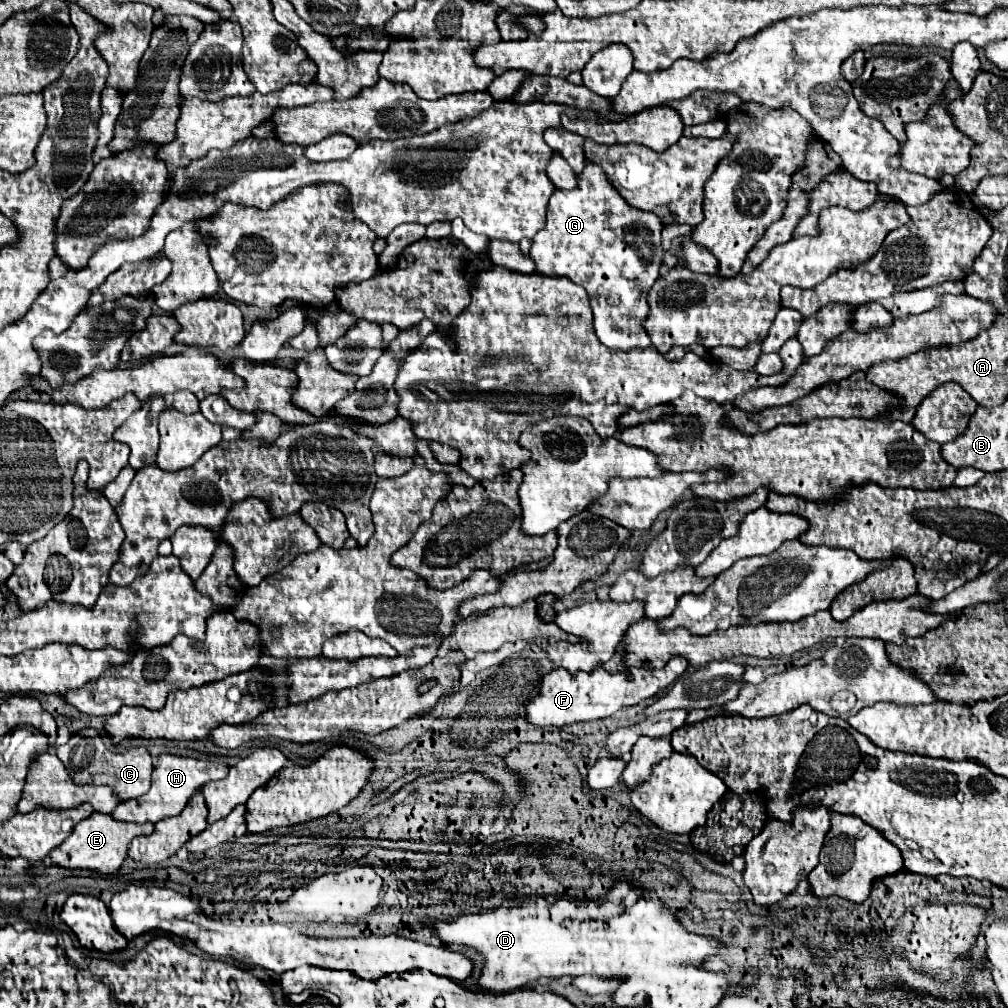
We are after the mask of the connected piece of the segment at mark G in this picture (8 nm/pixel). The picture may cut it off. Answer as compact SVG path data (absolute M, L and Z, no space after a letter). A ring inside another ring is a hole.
M587 162L579 174L577 188L557 188L553 192L547 206L547 224L539 234L535 234L529 254L537 264L537 274L565 276L587 290L593 310L593 328L601 344L623 352L633 348L645 349L651 346L651 340L643 330L643 318L647 316L647 290L653 286L655 278L659 278L661 270L661 228L663 224L655 214L627 206L621 194L607 182L601 168Z

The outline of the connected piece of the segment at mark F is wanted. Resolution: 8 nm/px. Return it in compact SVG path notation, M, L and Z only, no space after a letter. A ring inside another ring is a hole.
M671 658L671 662L667 662L667 666L661 670L629 668L629 670L619 670L617 674L611 674L605 668L599 668L591 674L577 674L575 678L571 678L567 670L553 670L543 676L537 694L529 700L525 708L525 720L539 728L545 728L545 726L561 728L575 722L607 718L623 706L633 706L645 698L661 694L687 670L687 666L689 664L685 658Z

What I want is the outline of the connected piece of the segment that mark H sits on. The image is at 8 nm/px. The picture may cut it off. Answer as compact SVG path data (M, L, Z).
M163 754L163 756L159 756L157 766L153 770L151 790L143 798L119 804L111 812L111 818L121 820L121 822L153 822L155 824L155 822L159 822L163 818L181 814L183 806L187 806L187 802L191 800L191 796L195 794L197 788L201 788L207 782L221 780L223 776L227 776L227 766L223 766L221 762L195 760L195 758L181 758L181 756Z

